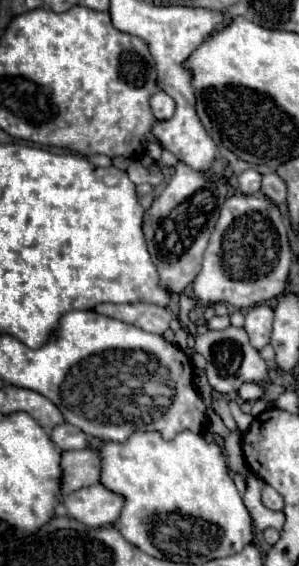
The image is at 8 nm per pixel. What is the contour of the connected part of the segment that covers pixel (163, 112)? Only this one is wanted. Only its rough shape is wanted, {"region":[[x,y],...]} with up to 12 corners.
{"region":[[163,90],[151,96],[149,104],[157,120],[171,118],[173,98]]}

